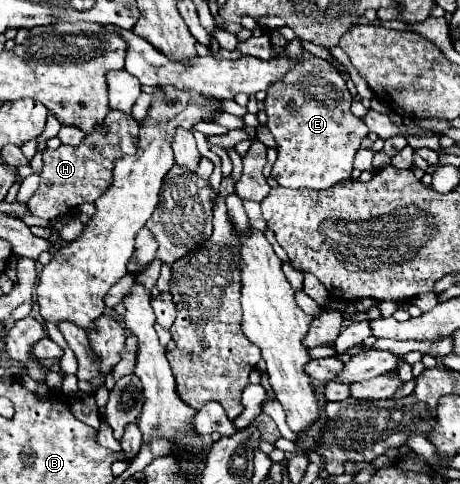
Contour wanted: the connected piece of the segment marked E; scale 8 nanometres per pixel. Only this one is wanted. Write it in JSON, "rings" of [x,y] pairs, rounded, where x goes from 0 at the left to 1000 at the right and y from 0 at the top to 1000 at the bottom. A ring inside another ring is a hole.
{"rings":[[[685,114],[659,118],[659,134],[641,134],[615,167],[580,184],[580,262],[607,295],[607,324],[589,362],[611,386],[711,390],[763,370],[767,324],[785,304],[785,287],[798,283],[789,250],[759,229],[763,205],[750,159],[720,130]]]}

